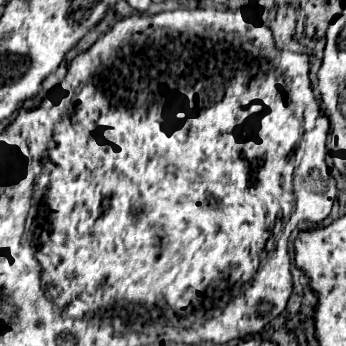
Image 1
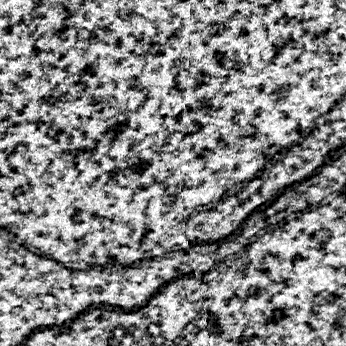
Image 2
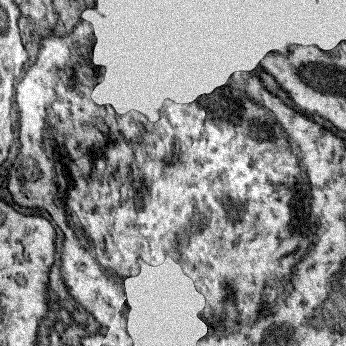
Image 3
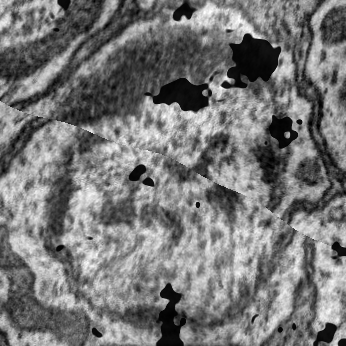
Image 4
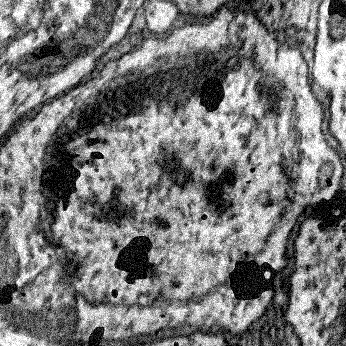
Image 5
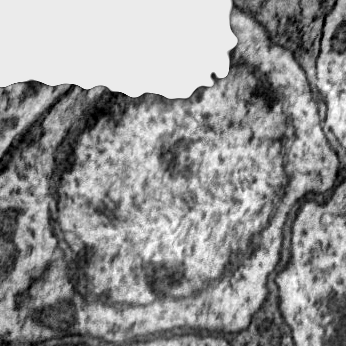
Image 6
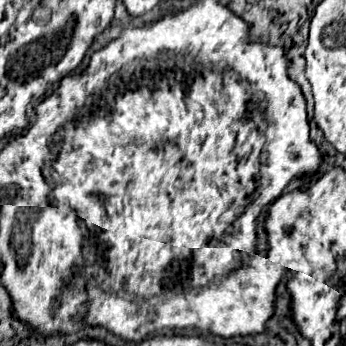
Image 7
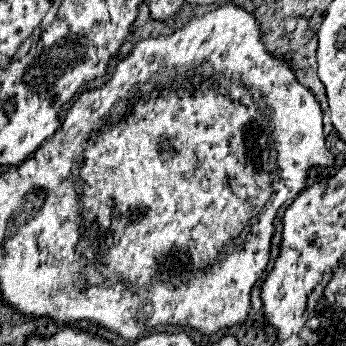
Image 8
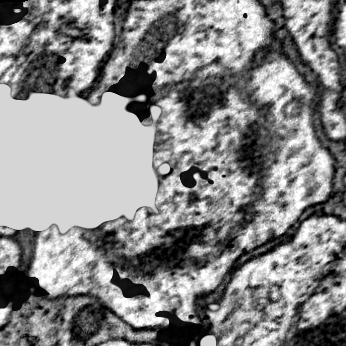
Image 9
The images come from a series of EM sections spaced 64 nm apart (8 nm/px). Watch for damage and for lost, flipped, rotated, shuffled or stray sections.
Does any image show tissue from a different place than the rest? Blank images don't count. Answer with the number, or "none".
2

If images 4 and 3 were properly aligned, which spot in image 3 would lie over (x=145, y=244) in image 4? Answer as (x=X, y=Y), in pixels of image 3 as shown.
(x=204, y=254)

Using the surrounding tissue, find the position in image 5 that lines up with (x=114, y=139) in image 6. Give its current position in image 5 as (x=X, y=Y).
(x=114, y=144)

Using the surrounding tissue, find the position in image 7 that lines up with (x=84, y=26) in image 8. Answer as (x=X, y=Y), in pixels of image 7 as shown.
(x=65, y=23)

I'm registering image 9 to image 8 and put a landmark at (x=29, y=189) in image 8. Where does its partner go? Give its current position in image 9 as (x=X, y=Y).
(x=147, y=30)

